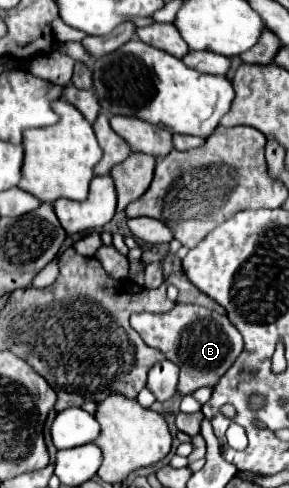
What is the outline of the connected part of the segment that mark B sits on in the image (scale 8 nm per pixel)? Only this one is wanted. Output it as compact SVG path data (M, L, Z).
M176 303L168 313L134 313L130 325L140 333L146 345L160 349L166 359L180 367L180 395L194 393L206 385L216 385L244 349L242 335L226 315L192 303Z

